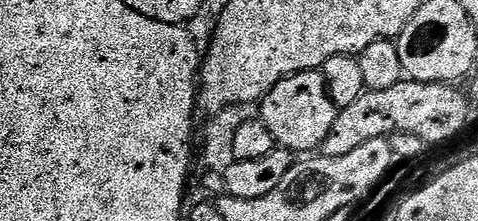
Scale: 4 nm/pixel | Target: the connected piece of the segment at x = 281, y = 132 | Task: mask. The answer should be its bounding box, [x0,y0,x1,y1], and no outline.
[258,70,337,154]

